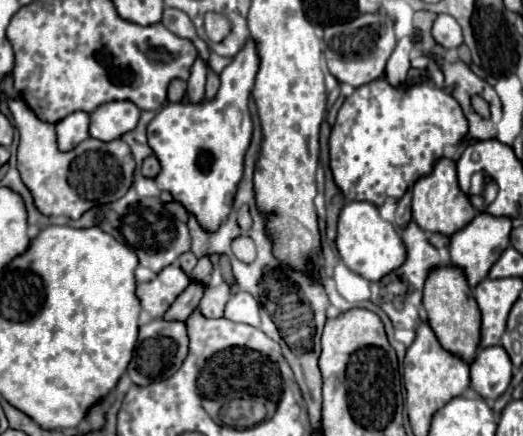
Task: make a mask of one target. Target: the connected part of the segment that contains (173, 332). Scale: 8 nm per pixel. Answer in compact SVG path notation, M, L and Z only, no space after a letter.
M153 319L151 323L139 327L139 341L133 351L133 359L129 363L127 375L139 387L145 387L153 381L169 379L179 371L185 357L189 353L189 335L187 325L183 321L167 321L167 319Z

